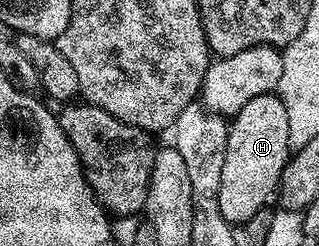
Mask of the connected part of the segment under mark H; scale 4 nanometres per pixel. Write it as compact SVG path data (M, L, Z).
M268 92L267 94L259 94L259 98L251 98L251 102L247 102L247 106L243 106L243 110L239 110L236 116L232 117L229 137L227 138L227 158L223 162L223 174L219 174L219 204L223 210L223 218L227 218L227 222L234 226L244 226L254 214L259 214L259 210L263 210L270 203L269 199L274 199L275 193L278 191L281 183L281 175L286 164L291 159L291 149L289 146L289 135L287 134L287 110L283 107L283 102L276 94Z

